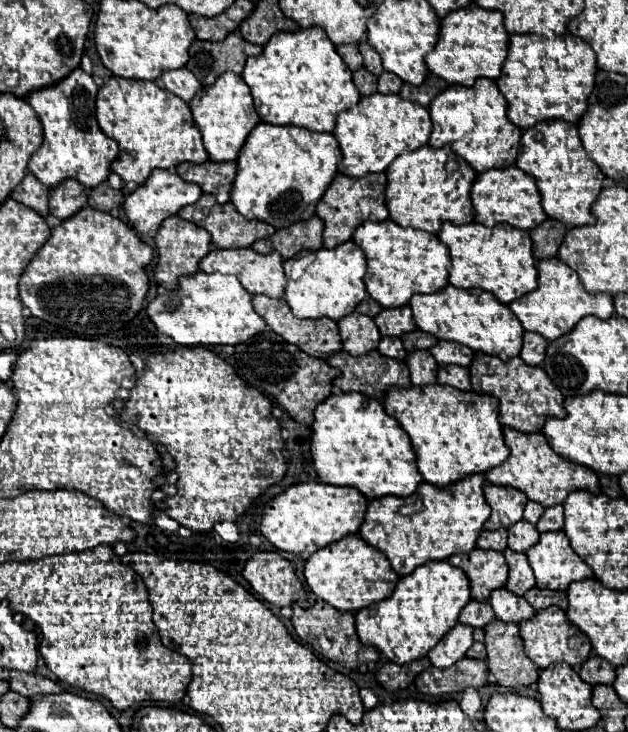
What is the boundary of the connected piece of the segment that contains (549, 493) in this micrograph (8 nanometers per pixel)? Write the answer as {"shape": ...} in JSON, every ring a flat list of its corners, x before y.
{"shape":[[503,428,503,436,505,436,505,444,509,448,509,458,501,466,495,466,489,472,485,472,485,478,491,484,513,486,513,488,525,492,525,496,529,500,535,500,545,508,553,506,553,504,563,504,563,500,567,498,567,494,571,490,589,490,595,494,601,492,597,474,593,470,587,470,587,466,575,464,575,462,559,456,547,444,543,434,539,434,539,432,525,434,525,432,519,432,513,428]]}

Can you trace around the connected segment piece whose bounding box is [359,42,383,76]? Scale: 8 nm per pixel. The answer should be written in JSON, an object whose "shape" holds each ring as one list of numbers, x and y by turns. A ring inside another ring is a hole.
{"shape":[[361,42,361,44,359,44,359,52,363,54,363,66,365,66,371,74,375,74,375,76,383,74,381,58,379,58,379,54,375,52,375,48,371,48,367,42]]}

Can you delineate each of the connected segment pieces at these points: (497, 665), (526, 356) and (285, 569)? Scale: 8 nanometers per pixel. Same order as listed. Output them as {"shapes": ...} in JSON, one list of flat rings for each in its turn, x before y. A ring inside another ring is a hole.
{"shapes":[[[495,618,485,630,487,666,497,684,507,688,529,686,539,678,539,668,525,654,523,638,515,622,501,622]],[[525,332,523,334,523,348,521,348,519,356,523,358,523,362,537,366,545,358,545,348,547,348,547,340,541,334]],[[255,552,253,558,245,562,243,578,265,602,275,604,277,608,291,606,293,602,299,602,301,606,309,604,293,564,279,552]]]}

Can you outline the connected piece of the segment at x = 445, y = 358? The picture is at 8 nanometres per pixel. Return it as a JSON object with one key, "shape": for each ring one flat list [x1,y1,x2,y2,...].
{"shape":[[439,340,429,352,441,366,447,364,469,366,469,362,473,360,473,350,469,350,469,346,463,346,459,342,449,342,449,340]]}

